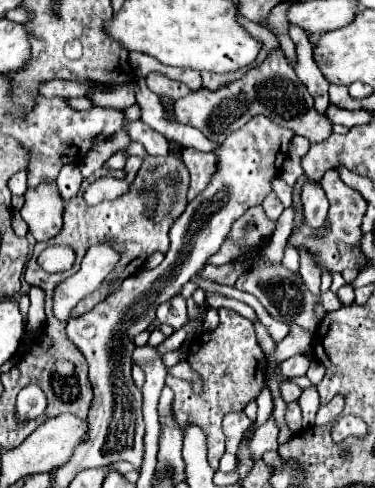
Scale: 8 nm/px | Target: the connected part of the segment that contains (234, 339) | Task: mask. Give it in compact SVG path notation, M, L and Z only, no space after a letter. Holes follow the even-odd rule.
M220 308L218 313L220 315L218 328L212 332L198 334L186 358L190 368L202 378L202 392L196 394L190 382L184 382L172 376L168 376L166 380L166 384L176 392L174 414L180 426L184 428L186 422L198 422L202 430L206 430L208 462L214 470L218 470L218 462L224 454L222 418L228 412L242 412L244 406L260 394L264 378L266 378L266 358L256 342L254 324L250 320L244 320L244 316L226 308ZM232 344L238 344L238 348L232 348ZM256 374L258 374L258 380L256 380Z

